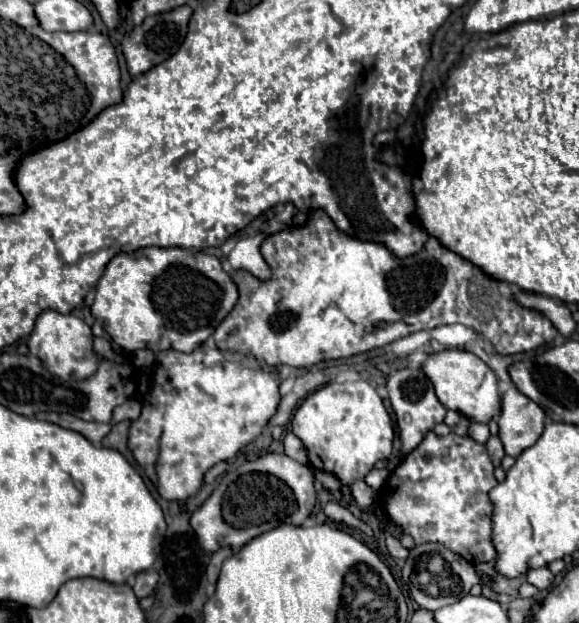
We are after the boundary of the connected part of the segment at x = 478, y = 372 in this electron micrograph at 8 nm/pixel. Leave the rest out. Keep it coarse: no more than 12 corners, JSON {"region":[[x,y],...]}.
{"region":[[467,350],[427,356],[439,402],[473,422],[499,416],[497,376]]}

